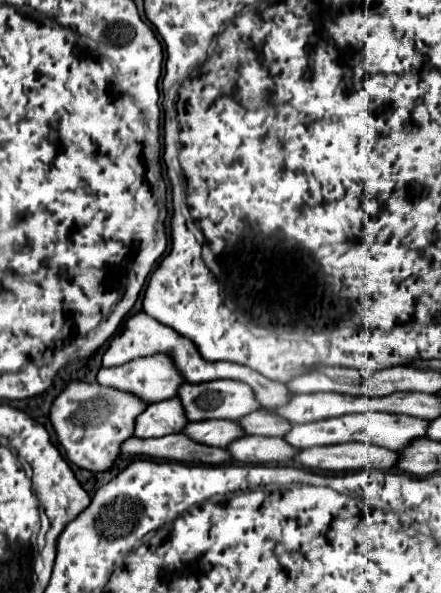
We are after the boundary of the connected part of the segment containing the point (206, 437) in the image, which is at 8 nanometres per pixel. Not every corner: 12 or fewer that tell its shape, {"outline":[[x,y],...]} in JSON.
{"outline":[[197,421],[183,433],[211,447],[243,435],[235,421]]}

